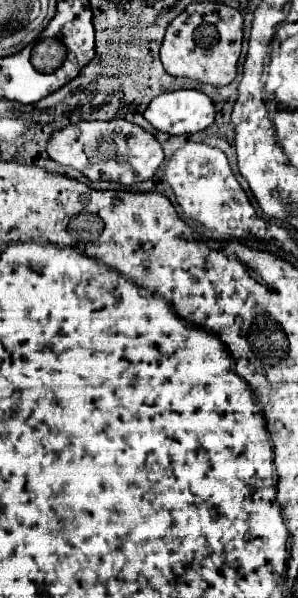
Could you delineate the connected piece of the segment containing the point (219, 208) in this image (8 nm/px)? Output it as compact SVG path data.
M186 143L168 161L164 177L174 189L182 213L214 235L236 237L242 233L238 229L242 219L252 219L256 215L254 207L248 201L248 195L236 181L228 159L220 149L214 149L204 143Z

